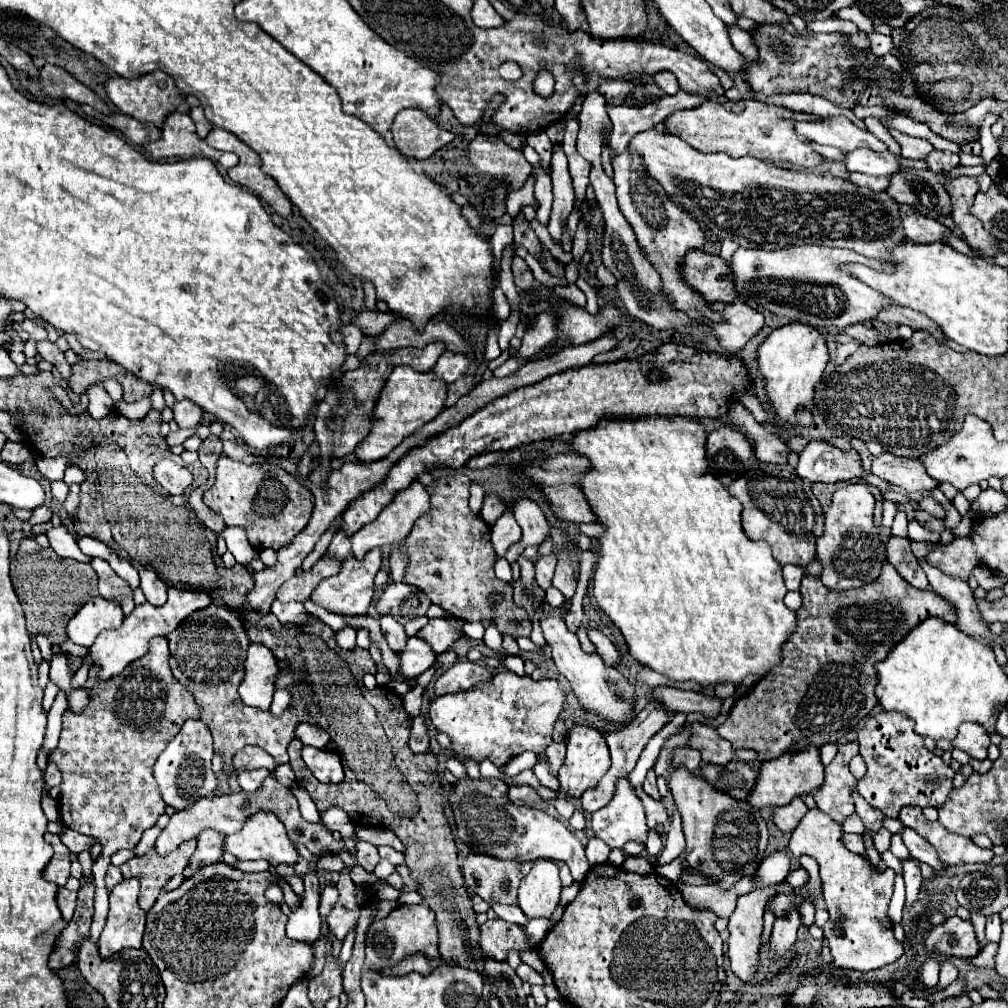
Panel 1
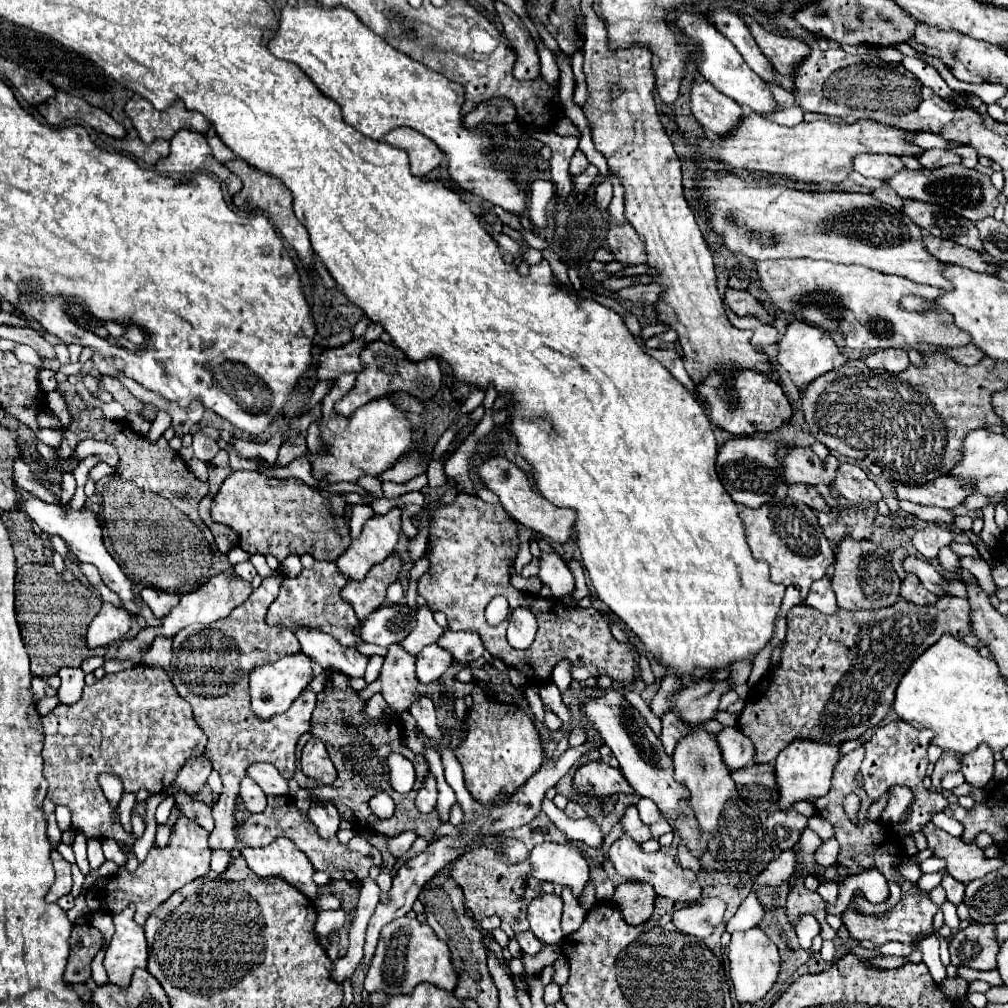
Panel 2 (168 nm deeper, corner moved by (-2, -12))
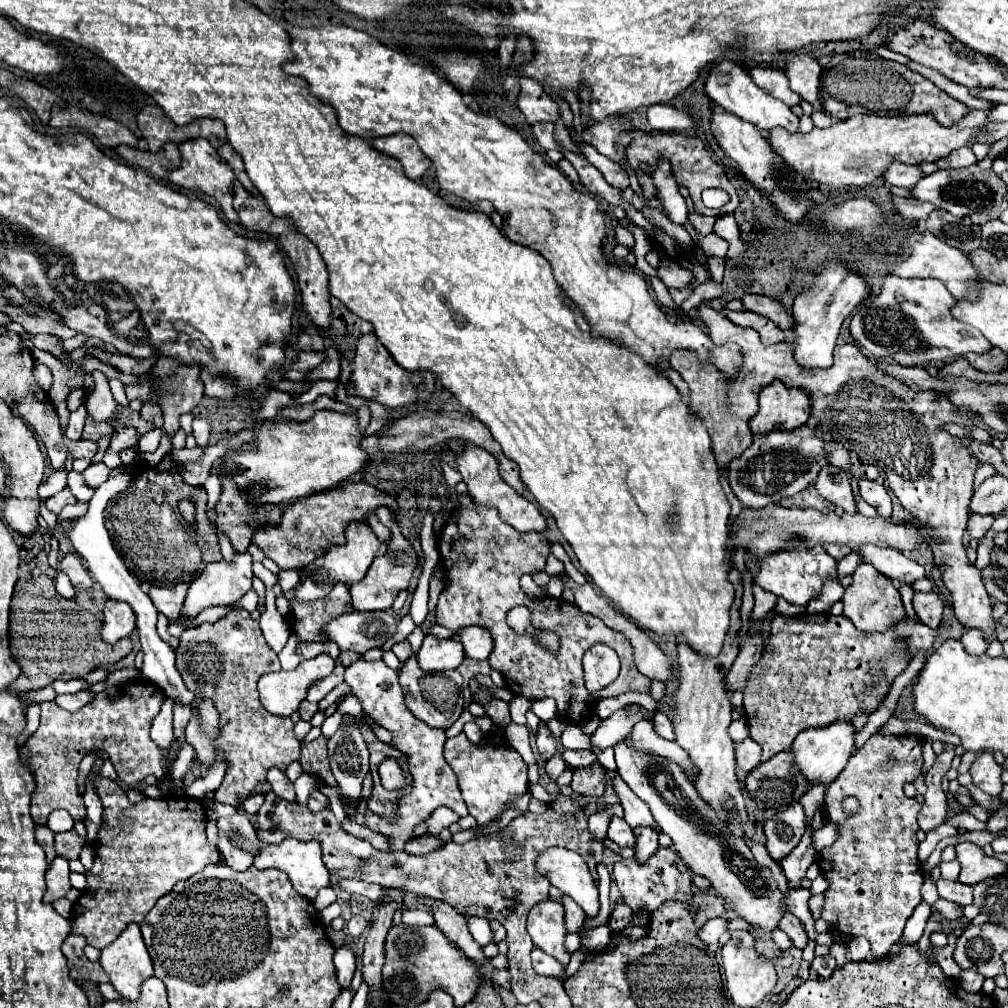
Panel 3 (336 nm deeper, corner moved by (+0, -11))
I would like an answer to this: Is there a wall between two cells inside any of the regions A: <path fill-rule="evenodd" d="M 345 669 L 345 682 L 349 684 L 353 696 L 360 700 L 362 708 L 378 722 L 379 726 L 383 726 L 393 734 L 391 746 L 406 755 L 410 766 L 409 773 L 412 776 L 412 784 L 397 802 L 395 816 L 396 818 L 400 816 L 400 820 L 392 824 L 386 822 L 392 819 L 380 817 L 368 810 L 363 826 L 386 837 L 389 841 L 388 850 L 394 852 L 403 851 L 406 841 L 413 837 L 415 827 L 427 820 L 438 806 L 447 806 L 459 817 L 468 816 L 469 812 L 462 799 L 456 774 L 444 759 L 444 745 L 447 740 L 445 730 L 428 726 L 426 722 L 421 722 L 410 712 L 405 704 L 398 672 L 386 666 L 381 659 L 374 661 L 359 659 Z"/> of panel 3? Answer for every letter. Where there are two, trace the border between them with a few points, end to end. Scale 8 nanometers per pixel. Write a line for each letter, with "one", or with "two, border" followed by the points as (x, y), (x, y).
A: one

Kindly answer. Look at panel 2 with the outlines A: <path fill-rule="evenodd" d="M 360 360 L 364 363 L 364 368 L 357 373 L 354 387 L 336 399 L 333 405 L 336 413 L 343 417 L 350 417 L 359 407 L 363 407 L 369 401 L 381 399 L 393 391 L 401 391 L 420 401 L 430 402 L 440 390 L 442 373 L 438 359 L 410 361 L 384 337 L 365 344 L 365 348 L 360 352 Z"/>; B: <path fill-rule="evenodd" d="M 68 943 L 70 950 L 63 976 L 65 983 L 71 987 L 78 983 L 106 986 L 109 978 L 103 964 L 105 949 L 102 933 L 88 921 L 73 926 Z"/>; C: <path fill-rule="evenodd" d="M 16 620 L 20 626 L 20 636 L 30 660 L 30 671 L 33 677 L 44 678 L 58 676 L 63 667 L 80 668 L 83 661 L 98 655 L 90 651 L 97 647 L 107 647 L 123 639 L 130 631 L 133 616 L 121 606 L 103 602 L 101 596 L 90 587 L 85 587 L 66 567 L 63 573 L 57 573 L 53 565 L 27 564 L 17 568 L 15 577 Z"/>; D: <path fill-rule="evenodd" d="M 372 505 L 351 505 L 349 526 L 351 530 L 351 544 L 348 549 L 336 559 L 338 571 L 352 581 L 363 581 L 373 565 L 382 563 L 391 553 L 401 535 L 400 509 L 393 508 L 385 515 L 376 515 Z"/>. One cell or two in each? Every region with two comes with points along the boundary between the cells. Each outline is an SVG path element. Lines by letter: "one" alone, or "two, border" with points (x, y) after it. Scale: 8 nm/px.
A: one
B: two, border (102, 948), (90, 962), (90, 982)
C: two, border (103, 602), (87, 627), (85, 639), (89, 649)
D: two, border (375, 514), (361, 527), (358, 536), (351, 540)

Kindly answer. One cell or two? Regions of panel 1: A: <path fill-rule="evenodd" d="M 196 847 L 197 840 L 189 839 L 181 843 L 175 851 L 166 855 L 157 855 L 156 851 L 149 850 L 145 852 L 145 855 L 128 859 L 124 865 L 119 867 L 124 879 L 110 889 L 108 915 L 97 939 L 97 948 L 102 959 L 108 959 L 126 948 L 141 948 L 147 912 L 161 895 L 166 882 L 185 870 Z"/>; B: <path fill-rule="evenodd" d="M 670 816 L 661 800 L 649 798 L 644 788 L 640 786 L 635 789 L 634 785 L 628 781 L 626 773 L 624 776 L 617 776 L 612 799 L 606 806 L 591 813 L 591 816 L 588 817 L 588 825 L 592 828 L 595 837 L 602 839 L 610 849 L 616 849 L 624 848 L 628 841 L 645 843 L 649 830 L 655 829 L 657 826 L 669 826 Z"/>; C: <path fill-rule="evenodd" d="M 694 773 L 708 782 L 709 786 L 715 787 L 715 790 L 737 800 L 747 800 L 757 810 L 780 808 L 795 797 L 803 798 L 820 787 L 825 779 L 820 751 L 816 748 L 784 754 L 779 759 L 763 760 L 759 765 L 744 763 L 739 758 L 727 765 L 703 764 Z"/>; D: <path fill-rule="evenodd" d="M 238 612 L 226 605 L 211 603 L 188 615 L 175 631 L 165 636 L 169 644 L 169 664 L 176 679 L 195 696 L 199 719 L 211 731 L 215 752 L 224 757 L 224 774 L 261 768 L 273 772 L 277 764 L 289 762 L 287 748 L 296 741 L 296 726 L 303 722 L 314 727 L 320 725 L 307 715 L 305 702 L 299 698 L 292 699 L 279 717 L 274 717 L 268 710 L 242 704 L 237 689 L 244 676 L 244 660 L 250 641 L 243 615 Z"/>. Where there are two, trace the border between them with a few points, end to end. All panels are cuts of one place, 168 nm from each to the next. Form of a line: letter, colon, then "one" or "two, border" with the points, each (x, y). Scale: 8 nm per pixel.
A: two, border (124, 878), (133, 877), (138, 882), (139, 887), (136, 900), (146, 912)
B: two, border (635, 789), (635, 793), (643, 804), (646, 826), (649, 829)
C: two, border (758, 765), (755, 781), (747, 799)
D: two, border (276, 764), (263, 748), (256, 744), (246, 744), (232, 756), (232, 768), (234, 770)

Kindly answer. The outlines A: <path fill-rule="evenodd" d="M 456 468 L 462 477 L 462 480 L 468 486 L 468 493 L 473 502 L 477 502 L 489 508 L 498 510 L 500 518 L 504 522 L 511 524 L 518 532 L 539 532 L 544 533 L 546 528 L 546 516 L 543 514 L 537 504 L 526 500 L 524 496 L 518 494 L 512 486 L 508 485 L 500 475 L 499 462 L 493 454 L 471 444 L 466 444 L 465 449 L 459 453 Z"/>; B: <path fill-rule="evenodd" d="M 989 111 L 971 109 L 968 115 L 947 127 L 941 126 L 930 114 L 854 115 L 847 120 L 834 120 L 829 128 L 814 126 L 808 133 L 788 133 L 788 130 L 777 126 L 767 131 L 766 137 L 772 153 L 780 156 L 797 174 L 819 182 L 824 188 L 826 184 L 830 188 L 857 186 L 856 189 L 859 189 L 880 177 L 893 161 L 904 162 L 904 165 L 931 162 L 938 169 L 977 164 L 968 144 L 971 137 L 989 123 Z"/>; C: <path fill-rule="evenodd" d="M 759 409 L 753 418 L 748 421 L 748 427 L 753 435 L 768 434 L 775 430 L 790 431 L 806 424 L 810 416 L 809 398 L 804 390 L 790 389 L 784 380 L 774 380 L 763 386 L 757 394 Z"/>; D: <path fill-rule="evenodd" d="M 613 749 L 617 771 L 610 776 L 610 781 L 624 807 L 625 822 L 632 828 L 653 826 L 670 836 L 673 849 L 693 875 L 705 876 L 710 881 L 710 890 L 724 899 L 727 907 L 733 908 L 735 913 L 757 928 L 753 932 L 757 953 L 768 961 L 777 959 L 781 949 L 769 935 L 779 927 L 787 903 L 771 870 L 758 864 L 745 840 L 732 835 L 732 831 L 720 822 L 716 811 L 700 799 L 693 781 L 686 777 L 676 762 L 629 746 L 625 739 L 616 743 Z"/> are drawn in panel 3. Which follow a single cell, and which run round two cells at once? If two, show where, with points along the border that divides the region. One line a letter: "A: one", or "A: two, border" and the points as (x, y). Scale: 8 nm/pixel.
A: one
B: two, border (968, 145), (956, 148), (946, 156), (939, 157), (932, 162)
C: one
D: two, border (617, 771), (623, 781), (645, 803), (660, 830)

